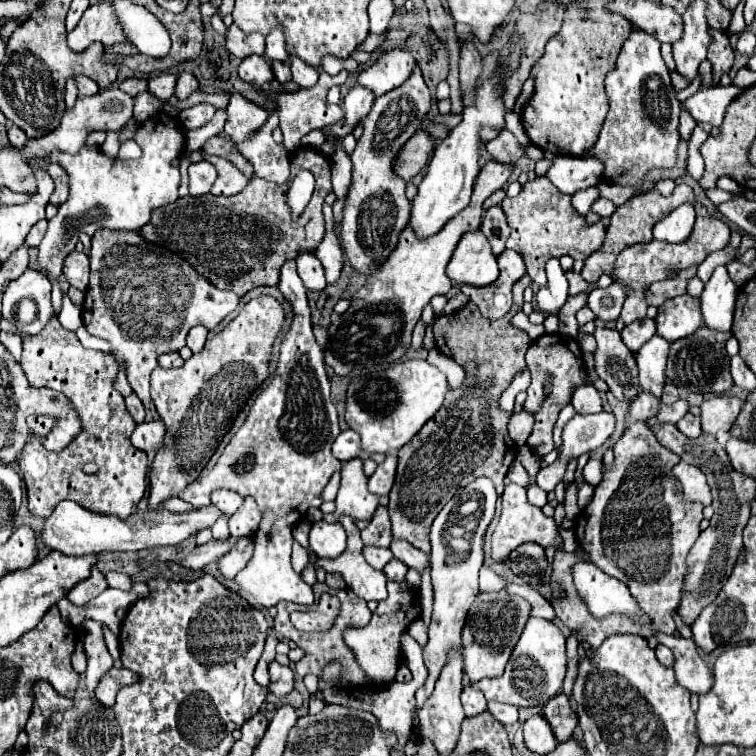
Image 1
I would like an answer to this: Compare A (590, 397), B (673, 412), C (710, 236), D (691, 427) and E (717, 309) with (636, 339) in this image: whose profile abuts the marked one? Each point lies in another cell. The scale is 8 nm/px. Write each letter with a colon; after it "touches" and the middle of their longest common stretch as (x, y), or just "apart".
A: apart
B: apart
C: touches (635, 319)
D: apart
E: apart

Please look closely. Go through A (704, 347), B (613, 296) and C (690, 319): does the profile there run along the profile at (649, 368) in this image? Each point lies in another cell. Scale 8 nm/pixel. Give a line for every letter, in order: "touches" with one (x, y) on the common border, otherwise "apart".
A: touches (666, 362)
B: apart
C: touches (663, 338)

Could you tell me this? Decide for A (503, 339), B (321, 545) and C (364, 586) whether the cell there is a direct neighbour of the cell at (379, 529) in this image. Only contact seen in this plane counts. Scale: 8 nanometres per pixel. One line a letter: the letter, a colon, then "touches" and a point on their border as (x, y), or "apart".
A: touches (390, 522)
B: apart
C: touches (361, 538)

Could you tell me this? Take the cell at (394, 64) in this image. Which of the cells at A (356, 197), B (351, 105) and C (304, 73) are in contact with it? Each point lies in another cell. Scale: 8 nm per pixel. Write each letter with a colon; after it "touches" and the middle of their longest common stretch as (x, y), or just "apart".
A: touches (399, 86)
B: touches (367, 89)
C: apart

